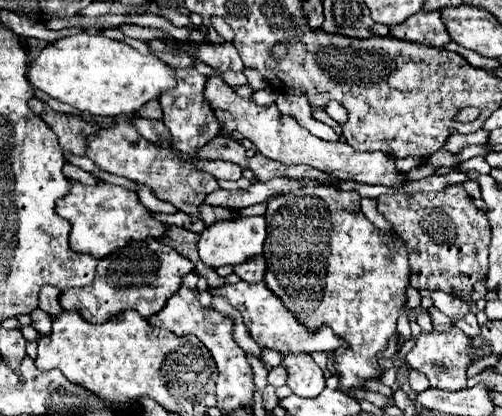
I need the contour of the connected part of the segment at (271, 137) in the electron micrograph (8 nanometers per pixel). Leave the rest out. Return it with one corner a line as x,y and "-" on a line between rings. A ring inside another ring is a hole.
211,76
205,84
205,98
215,110
215,116
219,118
221,126
227,128
227,132
239,130
247,140
251,140
257,150
277,162
283,164
309,164
321,172
327,172
329,176
337,180
355,180
365,184
381,184
387,188
401,188
407,182
407,174
397,170
395,158
389,154
361,154
353,150
347,142
327,142
313,134
309,134
305,128
301,128
293,118
283,116
275,104
271,106
259,106
253,100
239,98
231,86
227,86
219,76

